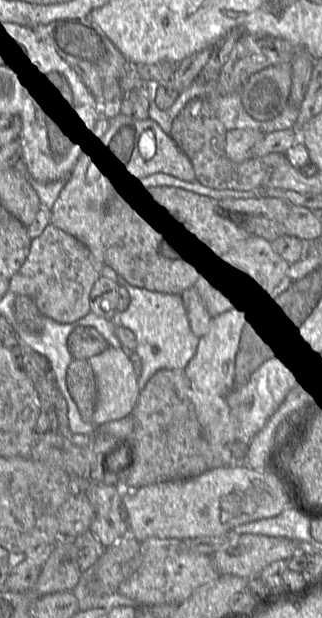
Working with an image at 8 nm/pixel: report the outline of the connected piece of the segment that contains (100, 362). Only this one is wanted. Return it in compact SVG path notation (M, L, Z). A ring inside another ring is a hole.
M109 347L87 360L97 382L97 402L93 413L93 423L96 426L130 415L137 403L140 389L129 353L131 351L126 351L123 347Z

